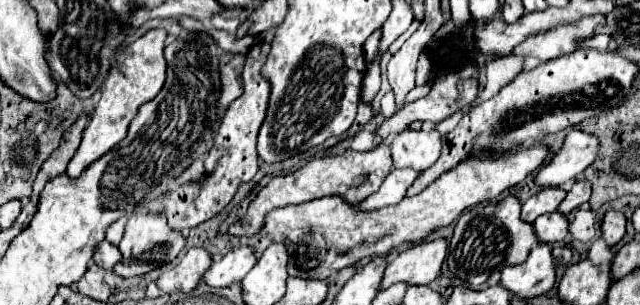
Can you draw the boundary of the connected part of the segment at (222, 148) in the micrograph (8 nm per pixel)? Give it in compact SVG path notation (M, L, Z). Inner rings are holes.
M256 43L248 55L242 69L242 85L244 95L236 99L220 119L220 127L214 135L214 145L204 159L206 179L202 183L186 183L180 189L166 193L164 207L158 211L166 215L168 225L172 231L184 231L200 225L206 219L218 215L236 195L242 183L248 183L258 171L258 157L256 157L256 133L264 121L264 109L268 107L268 81L264 81L258 73L264 65L264 57L268 55L268 43Z

